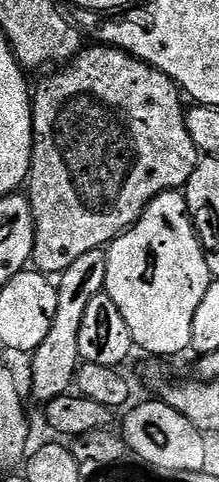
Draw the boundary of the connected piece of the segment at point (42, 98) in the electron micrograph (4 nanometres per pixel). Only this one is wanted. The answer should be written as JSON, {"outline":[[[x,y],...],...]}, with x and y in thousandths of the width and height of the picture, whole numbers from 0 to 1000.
{"outline":[[[521,98],[416,100],[434,102],[384,100],[338,127],[292,133],[265,147],[237,149],[251,151],[237,160],[205,162],[178,178],[155,178],[151,185],[142,245],[160,266],[160,303],[142,315],[132,363],[169,363],[169,376],[187,376],[187,388],[251,388],[260,450],[279,450],[279,471],[306,471],[306,479],[315,479],[315,500],[187,496],[187,488],[160,488],[160,510],[142,523],[151,550],[174,564],[201,571],[283,571],[315,552],[352,546],[352,537],[370,537],[370,529],[406,529],[406,521],[470,517],[502,508],[530,492],[580,481],[635,456],[671,423],[717,405],[831,394],[918,332],[918,313],[863,280],[845,216],[836,218],[840,203],[826,199],[817,178],[726,143],[703,143],[689,135],[626,124],[594,110],[562,108],[557,102]]]}

